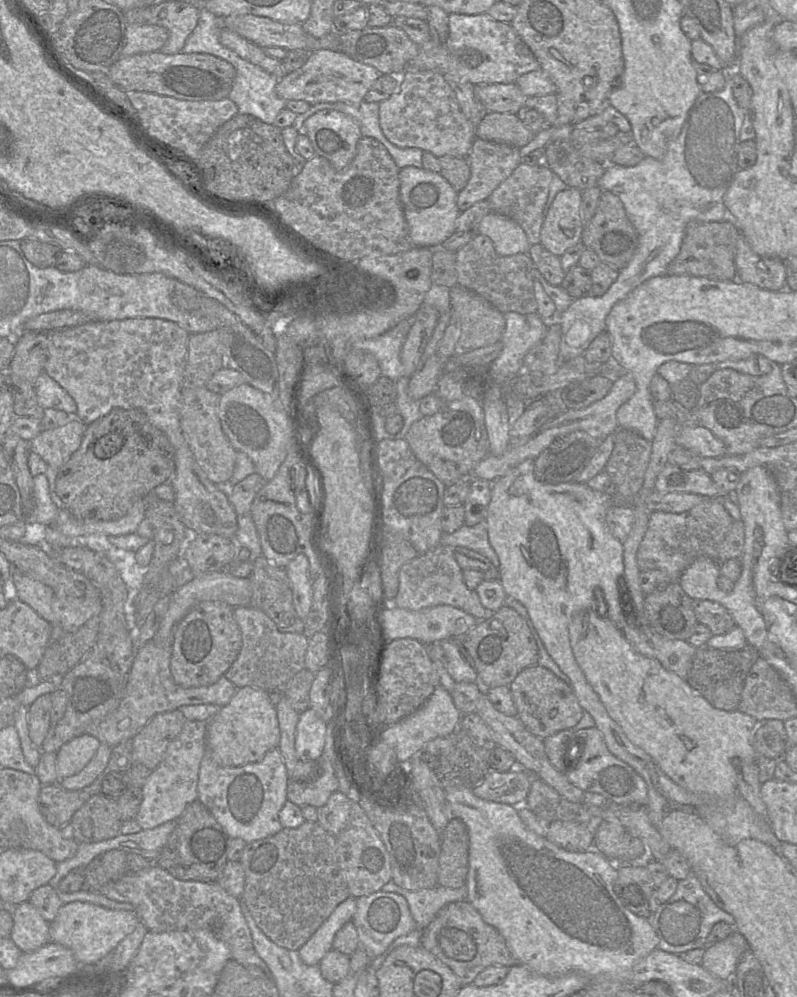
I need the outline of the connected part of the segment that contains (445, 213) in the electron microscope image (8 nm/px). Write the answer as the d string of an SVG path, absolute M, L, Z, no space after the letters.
M402 168L399 179L399 195L411 242L417 247L439 249L453 234L456 220L461 213L457 206L458 192L443 176L424 168Z

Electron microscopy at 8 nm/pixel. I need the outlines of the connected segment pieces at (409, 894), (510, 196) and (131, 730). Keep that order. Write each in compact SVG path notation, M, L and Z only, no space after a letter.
M390 880L381 890L397 893L406 899L411 915L420 930L427 927L446 905L452 902L466 901L467 898L465 885L458 889L437 885L431 889L409 891Z
M521 162L487 199L493 211L514 220L522 227L530 245L541 243L543 211L553 175L553 171L543 162L535 165Z
M149 641L138 650L118 708L105 720L88 729L86 734L94 736L101 743L114 748L119 743L134 738L158 714L171 712L188 705L212 704L223 708L237 691L236 686L224 676L209 686L183 688L173 679L170 661L171 647L160 647L153 641Z

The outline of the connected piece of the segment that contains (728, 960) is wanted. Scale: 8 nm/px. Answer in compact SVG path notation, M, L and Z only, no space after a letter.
M731 933L726 939L705 949L701 965L717 978L732 981L740 958L741 952L733 945Z

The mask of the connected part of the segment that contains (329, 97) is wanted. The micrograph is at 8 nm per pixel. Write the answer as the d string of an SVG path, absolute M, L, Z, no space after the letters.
M322 49L311 52L301 68L279 78L276 92L286 101L303 100L310 105L323 102L358 104L364 101L368 90L381 75L375 67L357 61L340 50Z

